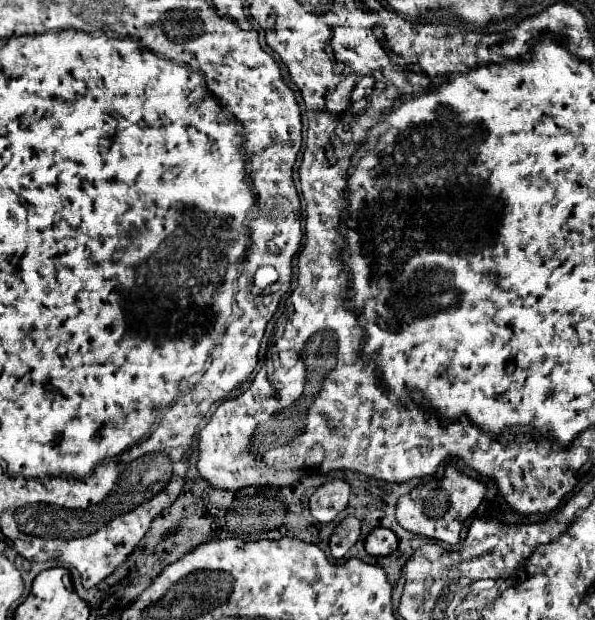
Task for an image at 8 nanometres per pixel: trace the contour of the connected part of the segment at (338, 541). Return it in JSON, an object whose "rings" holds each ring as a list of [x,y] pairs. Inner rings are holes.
{"rings":[[[345,517],[333,531],[329,547],[331,547],[331,555],[335,559],[345,557],[345,553],[357,543],[361,533],[361,523],[357,517]]]}

